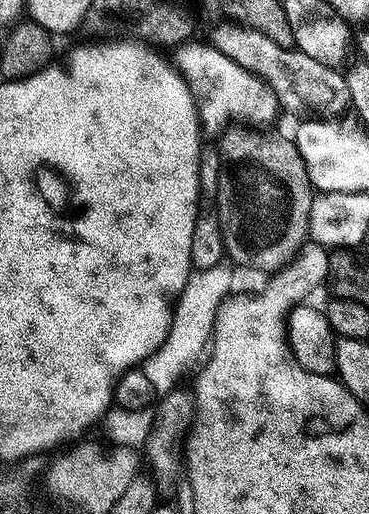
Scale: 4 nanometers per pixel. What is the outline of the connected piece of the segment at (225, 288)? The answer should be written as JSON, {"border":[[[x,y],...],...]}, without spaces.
{"border":[[[226,265],[203,271],[191,270],[182,292],[174,301],[169,327],[162,344],[146,358],[145,363],[140,367],[141,371],[147,375],[150,386],[155,392],[165,393],[173,390],[179,384],[177,381],[182,370],[189,363],[199,362],[198,354],[201,351],[203,354],[211,342],[218,306],[222,304],[224,296],[231,290],[229,287],[230,271]]]}

